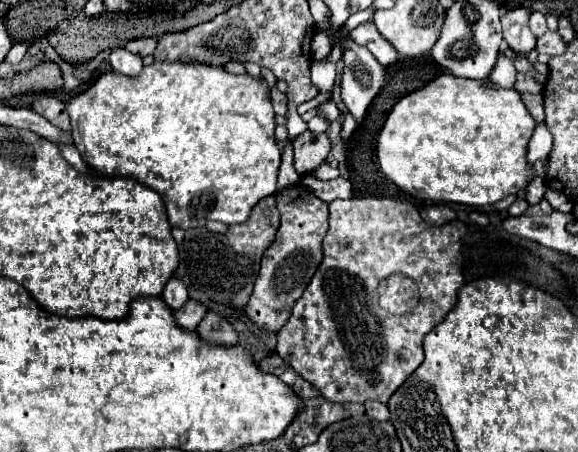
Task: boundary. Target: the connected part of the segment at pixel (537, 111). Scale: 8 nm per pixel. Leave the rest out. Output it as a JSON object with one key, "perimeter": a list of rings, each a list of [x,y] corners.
{"perimeter":[[[521,93],[521,99],[525,103],[525,107],[529,109],[531,117],[535,119],[535,123],[543,123],[545,121],[545,111],[543,111],[543,97],[541,93]]]}

